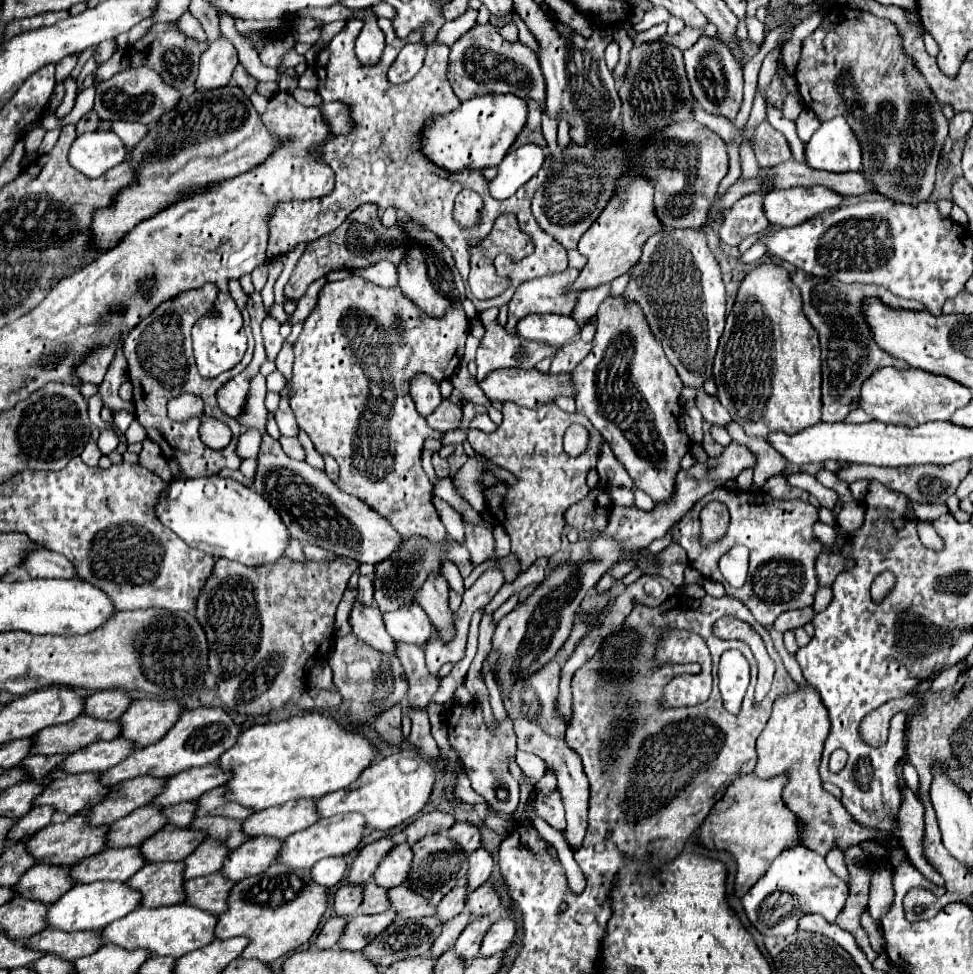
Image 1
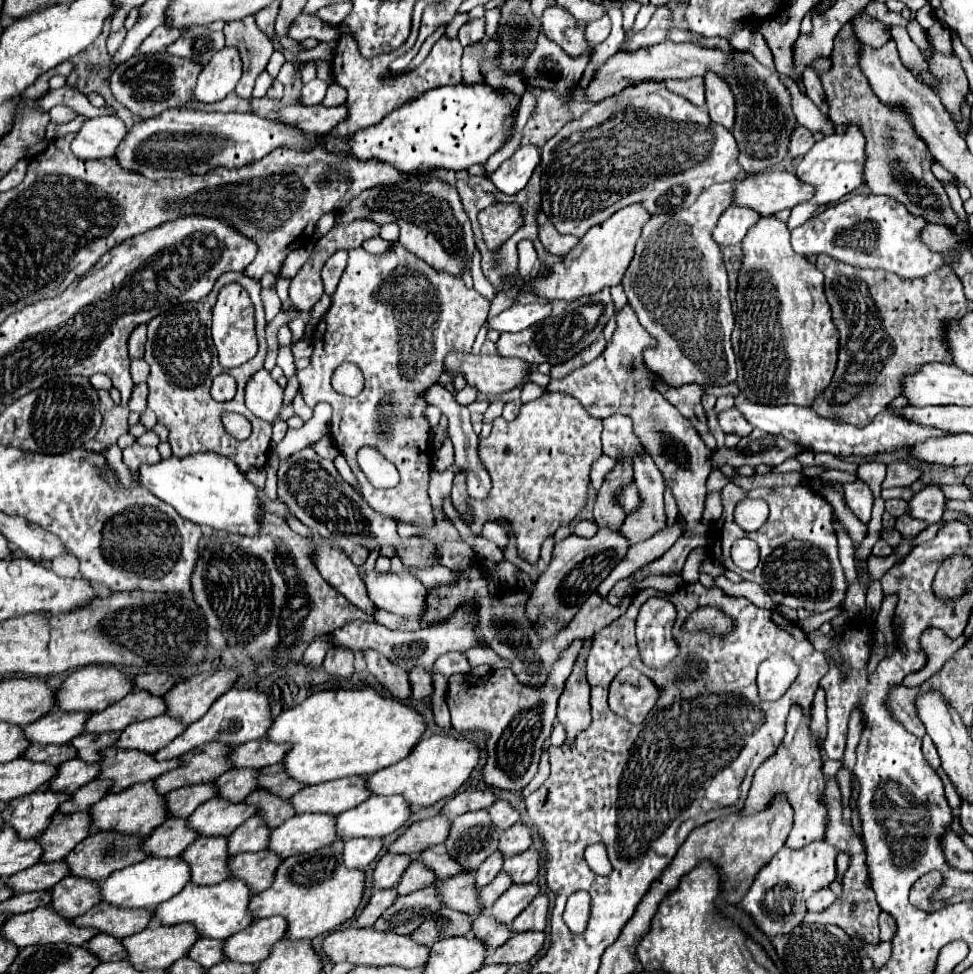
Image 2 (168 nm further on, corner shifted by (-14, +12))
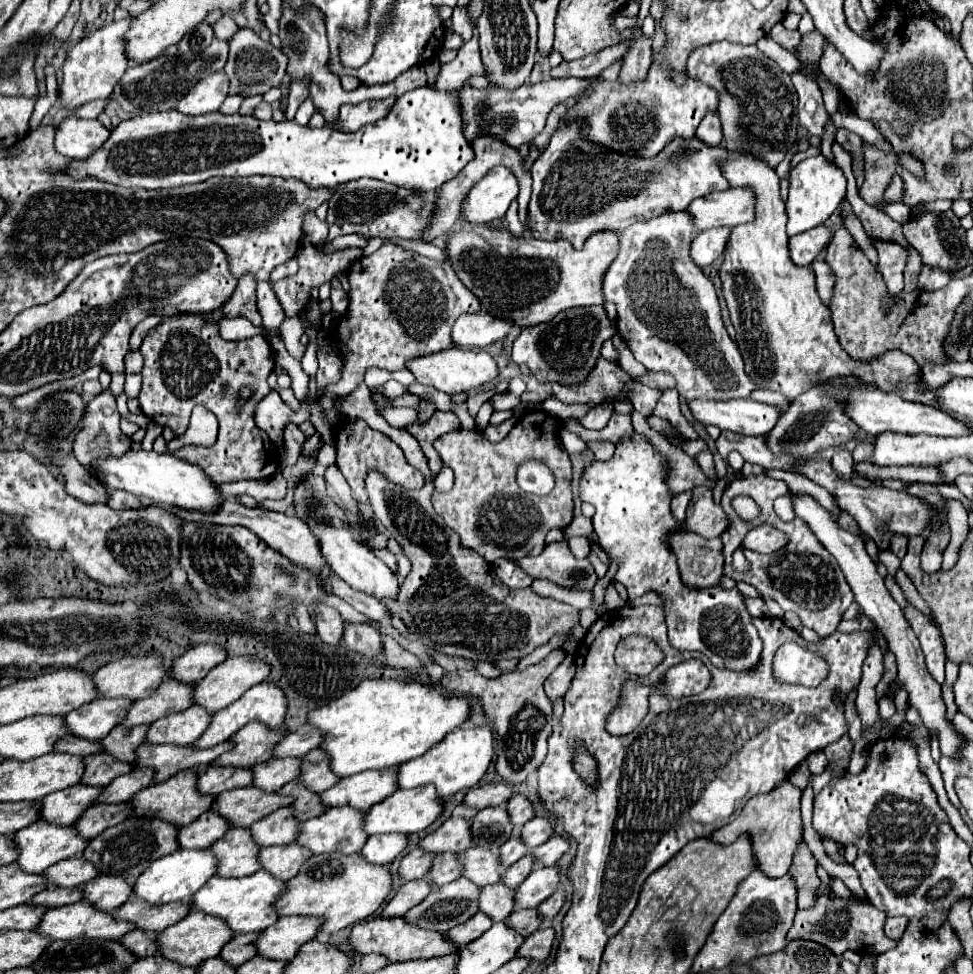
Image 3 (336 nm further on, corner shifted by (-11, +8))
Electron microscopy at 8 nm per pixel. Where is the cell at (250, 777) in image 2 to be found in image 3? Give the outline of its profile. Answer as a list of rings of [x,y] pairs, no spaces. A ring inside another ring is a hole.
[[[269,759],[265,763],[253,765],[251,767],[251,775],[253,775],[251,787],[273,793],[281,785],[293,781],[299,775],[299,763],[301,759]]]

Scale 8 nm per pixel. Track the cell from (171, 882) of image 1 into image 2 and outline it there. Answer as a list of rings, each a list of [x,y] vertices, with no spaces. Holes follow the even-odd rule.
[[[200,837],[182,853],[182,859],[190,863],[194,883],[214,885],[230,879],[230,853],[226,851],[226,839],[228,837]]]

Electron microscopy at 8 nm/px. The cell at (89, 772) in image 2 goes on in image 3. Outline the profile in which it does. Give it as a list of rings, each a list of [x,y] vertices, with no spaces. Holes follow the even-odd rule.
[[[107,753],[87,755],[83,759],[83,765],[85,765],[85,771],[83,771],[81,783],[91,785],[91,787],[105,787],[107,783],[111,783],[111,779],[125,775],[133,769],[129,763],[115,761]]]

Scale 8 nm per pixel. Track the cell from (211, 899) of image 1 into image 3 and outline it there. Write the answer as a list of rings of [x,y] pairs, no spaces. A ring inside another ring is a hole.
[[[279,845],[279,847],[263,847],[259,851],[259,863],[263,871],[273,875],[279,881],[287,881],[297,875],[301,863],[311,857],[311,851],[303,851],[303,847]]]

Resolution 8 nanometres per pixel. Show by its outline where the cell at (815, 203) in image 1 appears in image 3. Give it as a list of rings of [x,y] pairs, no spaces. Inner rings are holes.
[[[729,187],[695,199],[687,209],[695,217],[695,233],[711,227],[735,227],[755,219],[755,191],[751,187]]]

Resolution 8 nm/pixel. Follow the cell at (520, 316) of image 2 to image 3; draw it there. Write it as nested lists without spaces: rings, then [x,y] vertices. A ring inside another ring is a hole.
[[[485,311],[463,313],[451,331],[457,347],[487,347],[501,341],[515,327],[513,319],[497,319]]]

